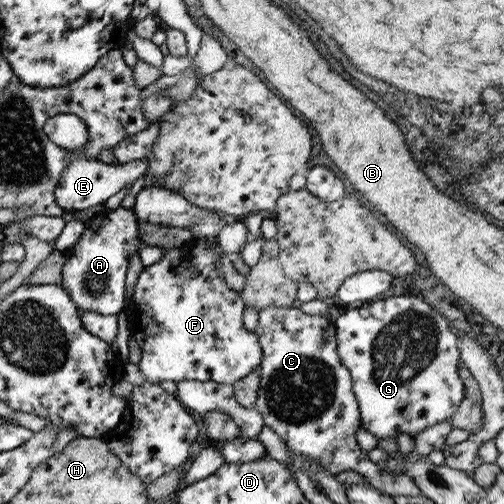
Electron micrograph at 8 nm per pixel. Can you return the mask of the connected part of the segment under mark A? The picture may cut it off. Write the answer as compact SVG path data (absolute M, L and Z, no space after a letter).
M118 207L116 210L106 210L91 216L82 223L84 227L74 247L65 253L59 285L80 310L96 312L103 316L116 315L124 310L126 305L123 288L125 288L127 255L137 253L143 247L138 242L133 211Z

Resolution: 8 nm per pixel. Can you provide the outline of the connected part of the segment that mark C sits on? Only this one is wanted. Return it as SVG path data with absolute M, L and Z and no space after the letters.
M270 306L259 310L252 332L256 334L262 352L254 407L262 416L262 424L271 428L290 452L320 464L331 476L343 471L358 472L364 476L367 486L391 497L420 495L410 476L382 472L357 445L358 404L350 372L339 360L336 328L327 313L309 315L291 306Z

